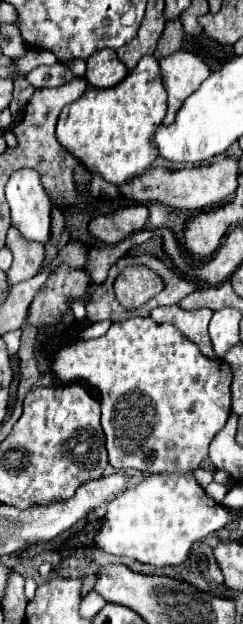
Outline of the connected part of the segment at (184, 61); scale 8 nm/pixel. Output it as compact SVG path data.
M177 51L169 57L163 57L159 65L169 95L169 107L163 125L171 125L183 101L209 77L211 71L195 53L189 51Z

